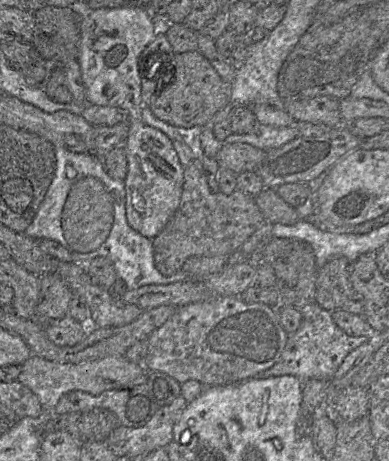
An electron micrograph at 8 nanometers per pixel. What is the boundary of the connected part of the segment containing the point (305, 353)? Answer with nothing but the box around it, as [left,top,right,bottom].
[251,302,370,382]

